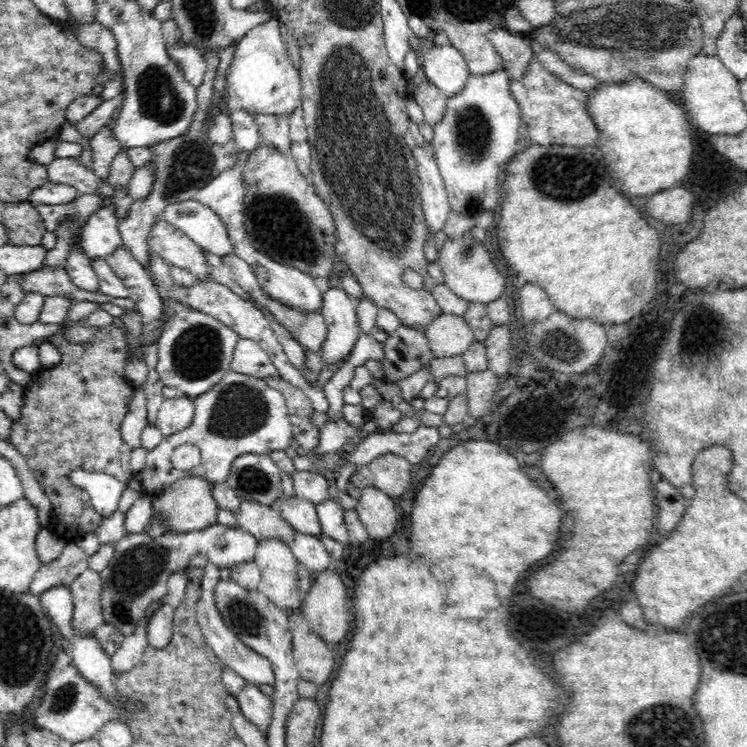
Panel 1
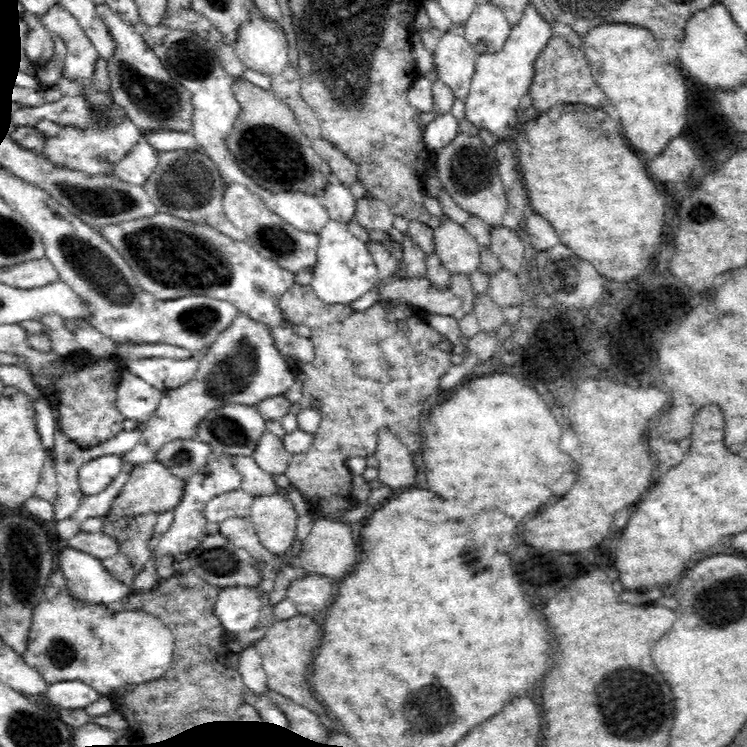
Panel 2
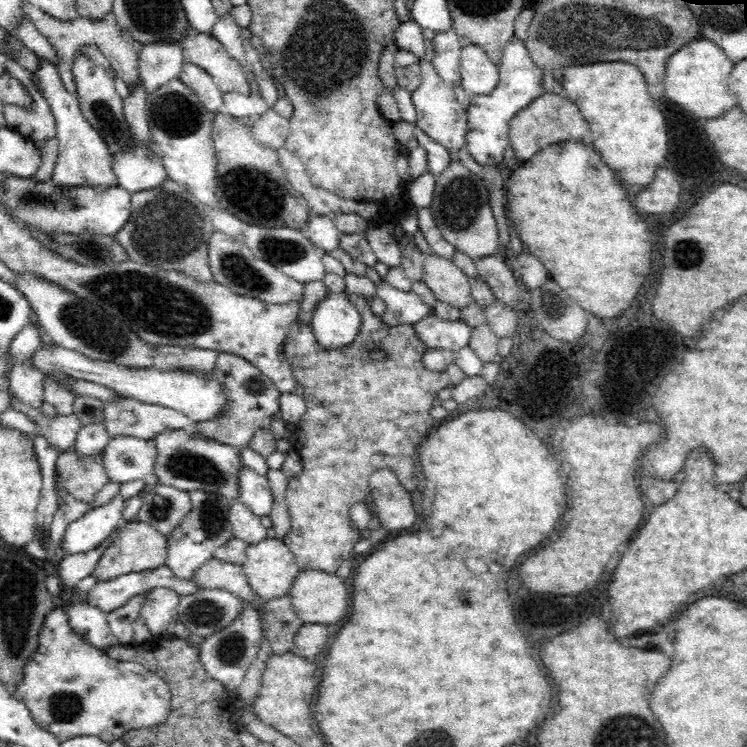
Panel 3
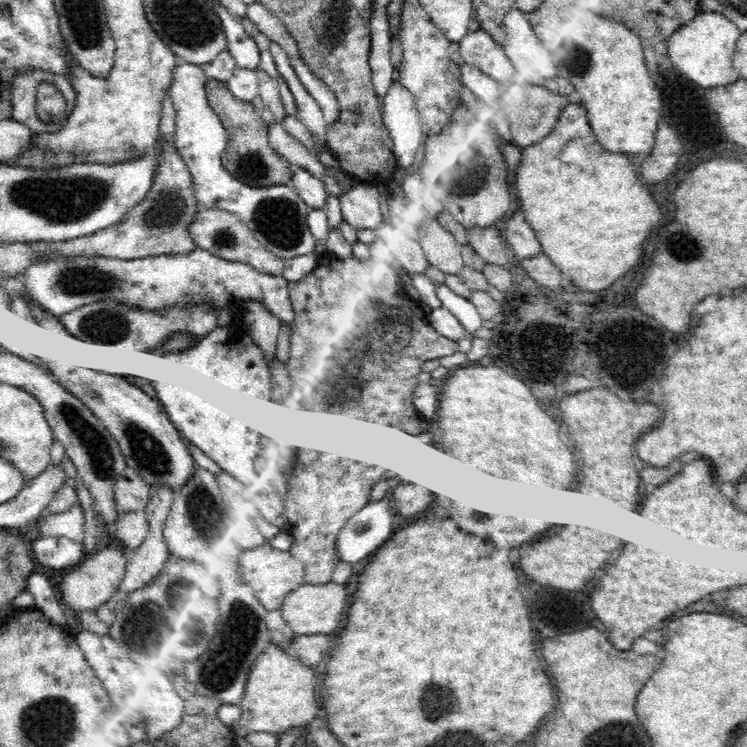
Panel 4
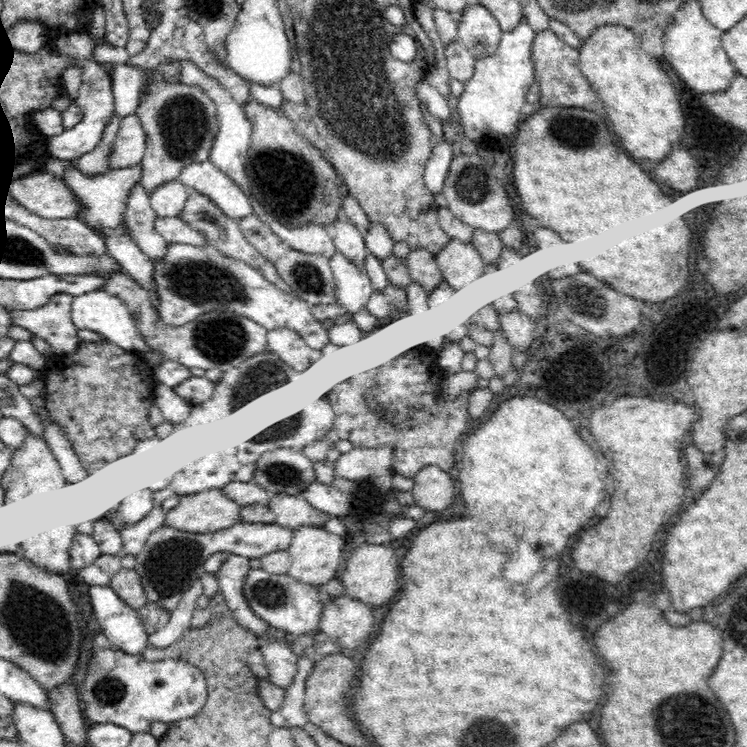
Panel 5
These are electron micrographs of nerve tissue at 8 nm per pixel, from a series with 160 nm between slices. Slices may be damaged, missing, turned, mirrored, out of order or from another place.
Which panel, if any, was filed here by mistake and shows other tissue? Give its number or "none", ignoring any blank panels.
none

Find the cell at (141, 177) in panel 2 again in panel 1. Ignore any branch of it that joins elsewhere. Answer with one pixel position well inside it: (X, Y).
(179, 252)

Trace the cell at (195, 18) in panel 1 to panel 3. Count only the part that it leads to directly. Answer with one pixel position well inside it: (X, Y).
(202, 50)

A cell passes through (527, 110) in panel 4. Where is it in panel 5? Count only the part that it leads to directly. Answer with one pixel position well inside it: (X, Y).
(556, 67)

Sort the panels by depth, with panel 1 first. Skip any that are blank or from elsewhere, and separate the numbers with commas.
1, 5, 2, 3, 4

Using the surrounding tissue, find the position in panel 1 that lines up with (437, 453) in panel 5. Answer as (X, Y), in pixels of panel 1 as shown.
(384, 471)

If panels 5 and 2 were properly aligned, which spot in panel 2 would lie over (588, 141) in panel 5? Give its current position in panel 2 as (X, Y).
(591, 143)

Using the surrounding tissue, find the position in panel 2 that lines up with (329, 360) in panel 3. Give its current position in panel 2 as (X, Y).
(337, 311)

